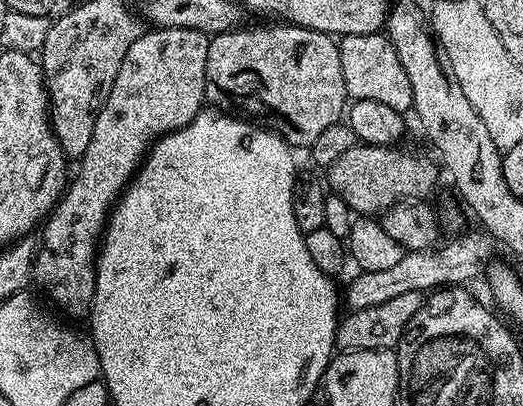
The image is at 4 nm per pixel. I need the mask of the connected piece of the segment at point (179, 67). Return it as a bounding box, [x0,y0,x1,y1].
[32,27,210,318]

